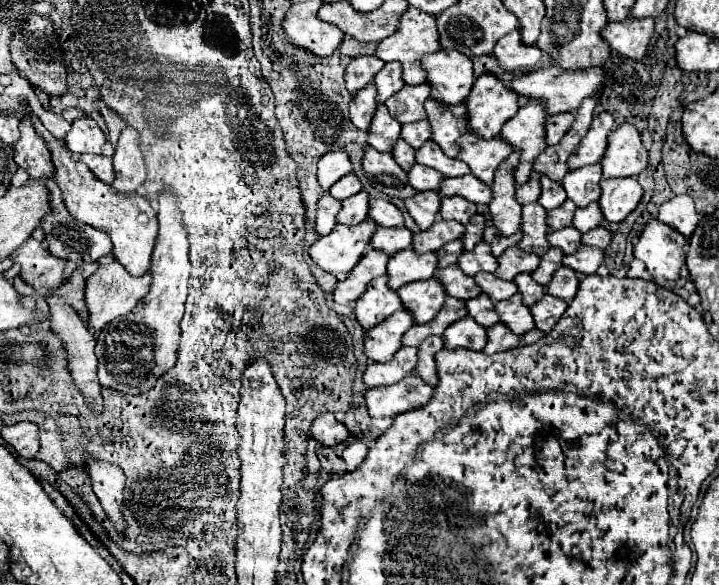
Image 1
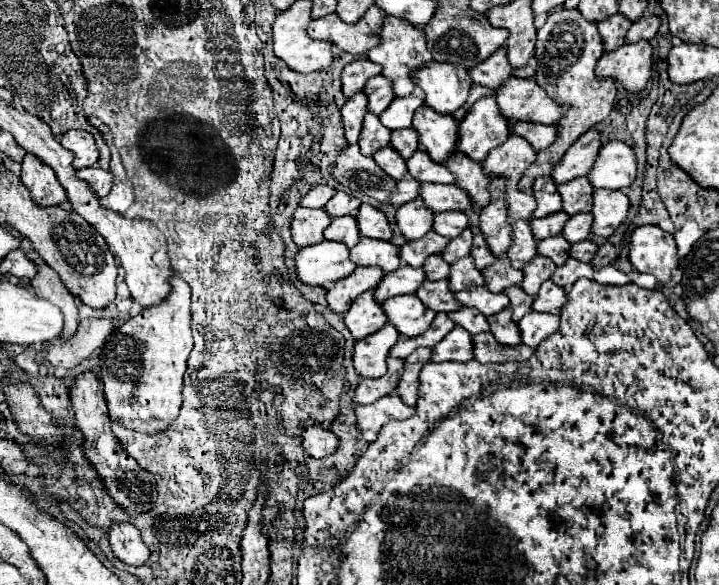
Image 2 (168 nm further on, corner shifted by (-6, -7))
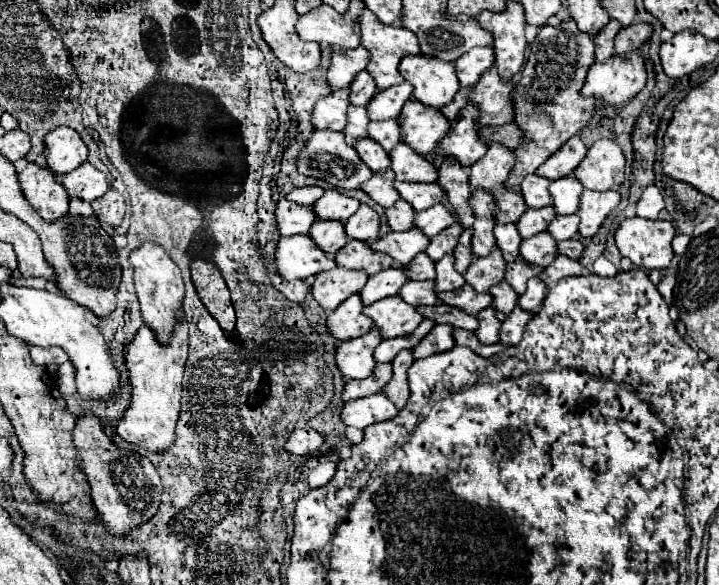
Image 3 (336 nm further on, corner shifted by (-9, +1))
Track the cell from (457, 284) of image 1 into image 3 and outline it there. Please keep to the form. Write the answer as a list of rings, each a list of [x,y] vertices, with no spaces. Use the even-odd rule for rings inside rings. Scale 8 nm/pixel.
[[[406,282],[400,288],[400,298],[412,306],[434,306],[438,304],[436,292],[434,292],[434,282]]]

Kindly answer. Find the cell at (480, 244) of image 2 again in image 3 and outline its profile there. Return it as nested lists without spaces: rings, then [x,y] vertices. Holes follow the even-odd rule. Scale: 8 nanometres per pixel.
[[[464,230],[460,234],[458,244],[456,244],[452,256],[454,256],[454,268],[456,268],[456,272],[464,274],[466,268],[468,268],[468,264],[470,264],[470,260],[472,260],[472,256],[470,256],[470,230]]]

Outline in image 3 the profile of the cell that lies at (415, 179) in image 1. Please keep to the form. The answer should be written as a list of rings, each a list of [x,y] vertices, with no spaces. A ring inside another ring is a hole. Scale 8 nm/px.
[[[378,172],[370,180],[362,182],[358,188],[364,190],[382,208],[390,208],[390,204],[398,200],[398,194],[394,192],[392,184],[394,184],[394,172],[384,172],[384,174]]]

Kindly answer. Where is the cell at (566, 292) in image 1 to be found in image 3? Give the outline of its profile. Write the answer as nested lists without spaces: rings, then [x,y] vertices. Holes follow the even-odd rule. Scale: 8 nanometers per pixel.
[[[530,278],[526,292],[522,296],[518,296],[518,306],[526,312],[536,312],[536,308],[542,304],[544,296],[546,296],[546,284],[542,284],[542,280],[538,280],[538,278]]]

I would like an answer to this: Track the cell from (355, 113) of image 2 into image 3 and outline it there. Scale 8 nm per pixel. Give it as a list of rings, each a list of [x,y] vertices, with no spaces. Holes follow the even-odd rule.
[[[342,88],[318,100],[312,108],[312,118],[310,118],[314,128],[330,128],[330,130],[342,132],[342,126],[346,124],[346,108],[350,106],[348,94],[350,90]]]

